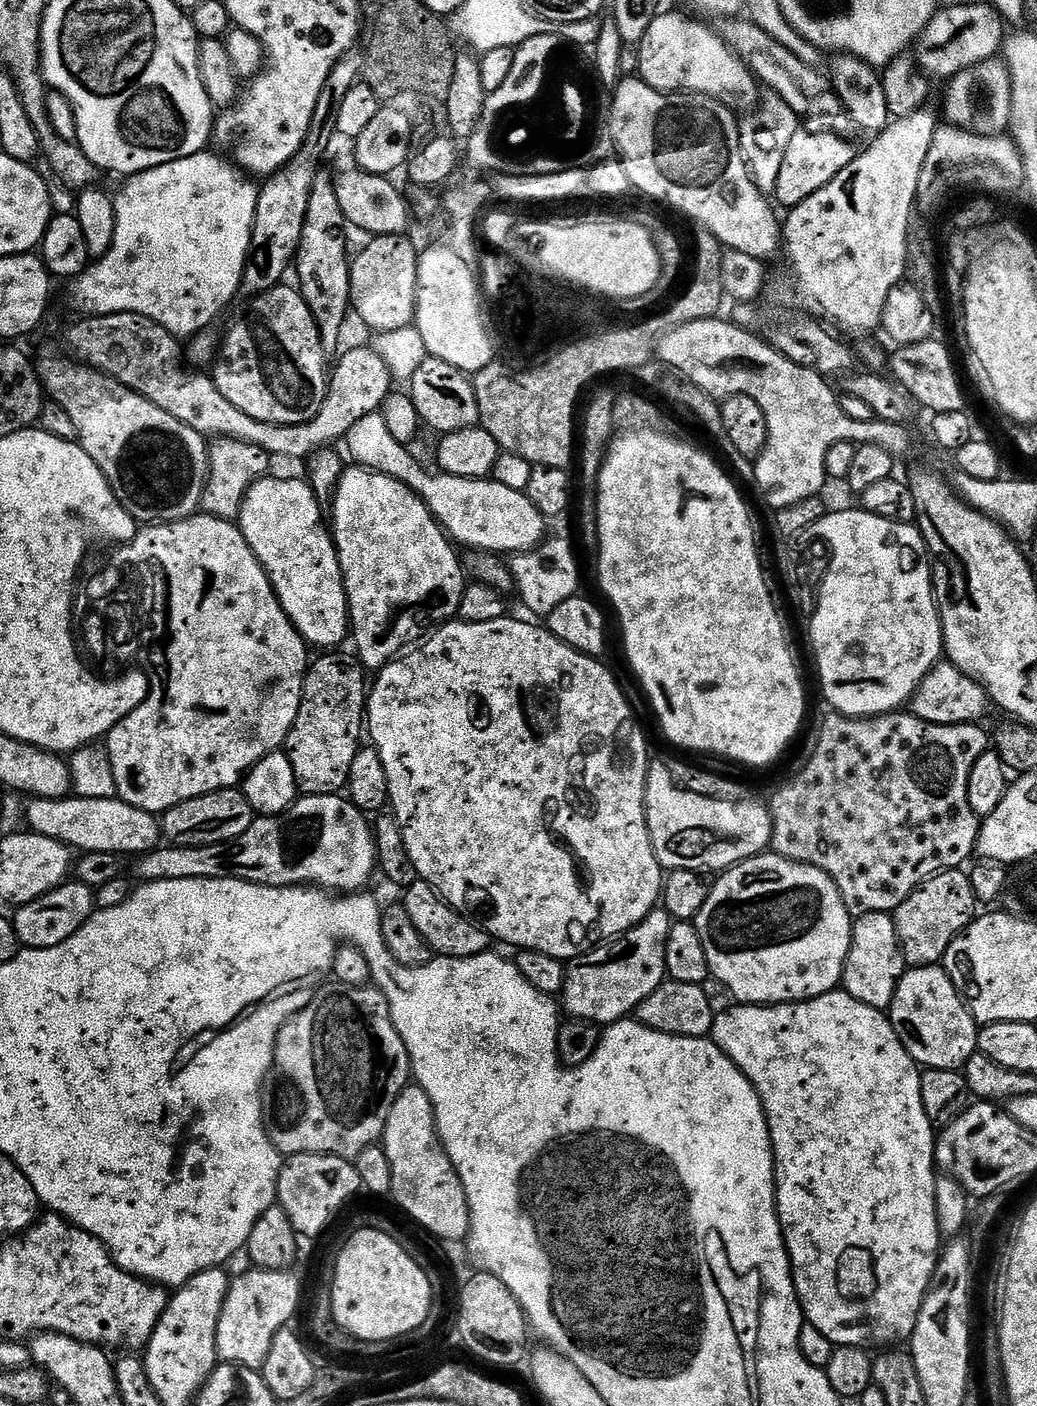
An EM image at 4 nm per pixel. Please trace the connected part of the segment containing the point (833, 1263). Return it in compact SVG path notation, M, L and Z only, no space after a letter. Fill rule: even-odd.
M833 990L813 1000L800 1000L796 1004L737 1003L732 1007L736 1008L730 1009L729 1012L717 1011L713 1015L710 1038L736 1063L738 1070L742 1070L744 1077L754 1086L754 1090L764 1107L766 1122L770 1130L772 1156L776 1160L776 1213L780 1215L780 1229L784 1235L784 1245L788 1247L788 1257L792 1263L794 1286L800 1296L800 1309L804 1312L805 1321L814 1326L818 1326L818 1330L822 1330L822 1334L826 1334L826 1338L830 1338L830 1342L837 1346L854 1346L855 1348L867 1349L869 1347L868 1344L896 1346L899 1345L896 1344L899 1340L904 1340L904 1342L911 1341L914 1330L916 1329L916 1319L924 1301L924 1295L928 1293L928 1287L936 1269L936 1261L940 1259L942 1251L942 1233L938 1226L938 1214L936 1213L936 1203L934 1202L934 1190L936 1189L936 1177L938 1175L938 1165L936 1163L937 1133L934 1131L934 1126L930 1122L930 1118L926 1118L926 1110L922 1106L922 1086L920 1085L921 1065L916 1063L916 1059L909 1054L906 1046L902 1046L902 1042L894 1030L891 1019L881 1009L875 1008L874 1006L866 1006L866 1002L858 1002L858 998L854 998L850 993L843 990Z

